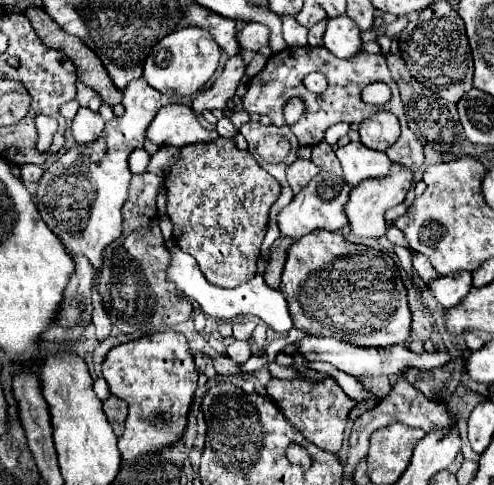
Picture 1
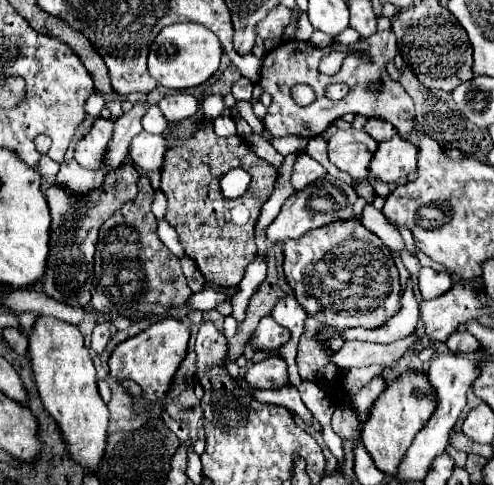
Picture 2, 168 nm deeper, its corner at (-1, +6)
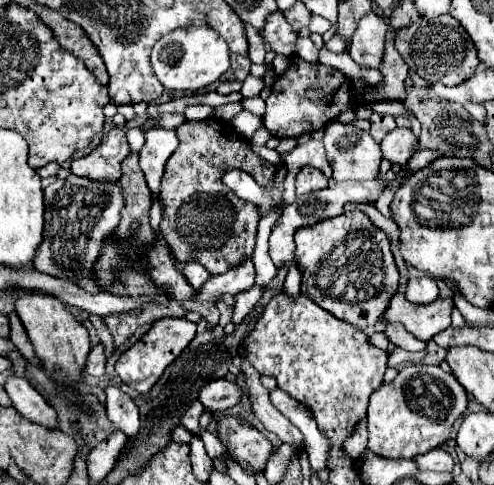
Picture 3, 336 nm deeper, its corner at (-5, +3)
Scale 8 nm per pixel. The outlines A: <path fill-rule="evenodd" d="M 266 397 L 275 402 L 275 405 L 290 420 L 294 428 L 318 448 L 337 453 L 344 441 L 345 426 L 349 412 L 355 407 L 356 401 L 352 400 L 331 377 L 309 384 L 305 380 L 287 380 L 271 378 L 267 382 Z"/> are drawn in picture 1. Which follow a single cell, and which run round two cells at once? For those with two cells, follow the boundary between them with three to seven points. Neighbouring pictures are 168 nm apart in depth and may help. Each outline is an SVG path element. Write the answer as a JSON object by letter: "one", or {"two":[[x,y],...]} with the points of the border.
{"A":"one"}

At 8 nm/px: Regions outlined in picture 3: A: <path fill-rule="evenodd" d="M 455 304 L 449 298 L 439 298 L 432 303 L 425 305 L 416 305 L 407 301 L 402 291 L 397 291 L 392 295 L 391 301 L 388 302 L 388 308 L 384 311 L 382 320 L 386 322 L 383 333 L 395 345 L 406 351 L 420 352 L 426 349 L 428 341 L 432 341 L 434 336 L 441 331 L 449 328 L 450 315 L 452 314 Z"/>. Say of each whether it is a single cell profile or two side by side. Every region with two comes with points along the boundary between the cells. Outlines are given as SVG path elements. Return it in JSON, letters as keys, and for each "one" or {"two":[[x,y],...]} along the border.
{"A":{"two":[[386,324],[399,322],[416,337],[425,342]]}}

